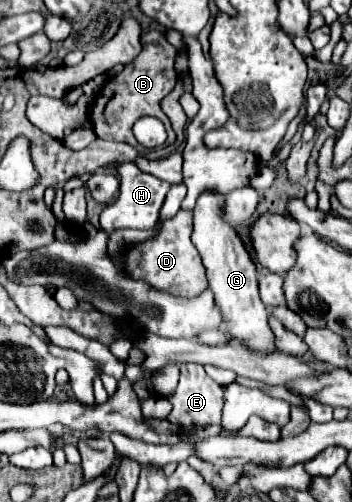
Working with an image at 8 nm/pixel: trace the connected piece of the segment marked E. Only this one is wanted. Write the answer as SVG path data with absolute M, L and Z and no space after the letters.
M181 364L181 378L179 378L179 386L175 390L175 394L169 398L169 402L173 404L173 410L169 414L169 420L177 426L181 426L181 430L195 430L201 426L209 426L209 424L221 424L221 408L223 408L223 386L219 386L215 380L211 380L205 370L203 364Z

